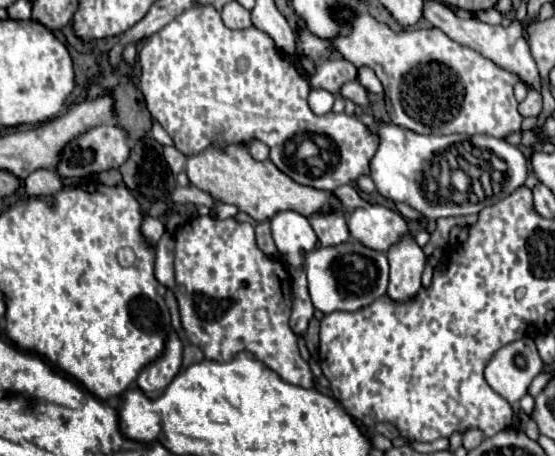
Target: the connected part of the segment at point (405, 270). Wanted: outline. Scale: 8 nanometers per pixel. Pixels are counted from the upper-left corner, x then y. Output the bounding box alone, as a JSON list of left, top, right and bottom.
[388,238,426,302]

